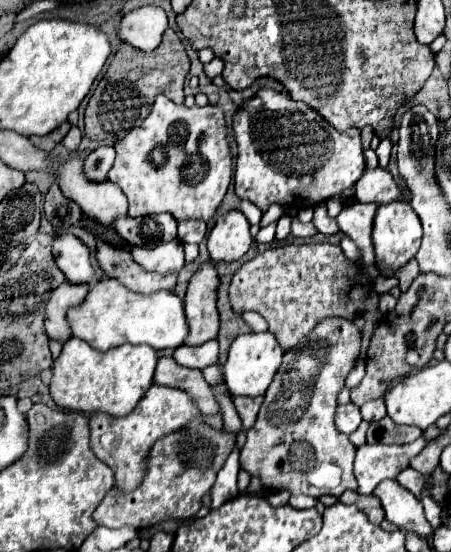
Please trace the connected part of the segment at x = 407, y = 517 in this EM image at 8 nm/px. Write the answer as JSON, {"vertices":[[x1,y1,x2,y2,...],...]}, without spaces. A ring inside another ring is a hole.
{"vertices":[[383,480,373,490,373,494,381,500,385,518,395,526,419,536,431,536,435,532,435,528,423,514,421,502,395,480]]}

